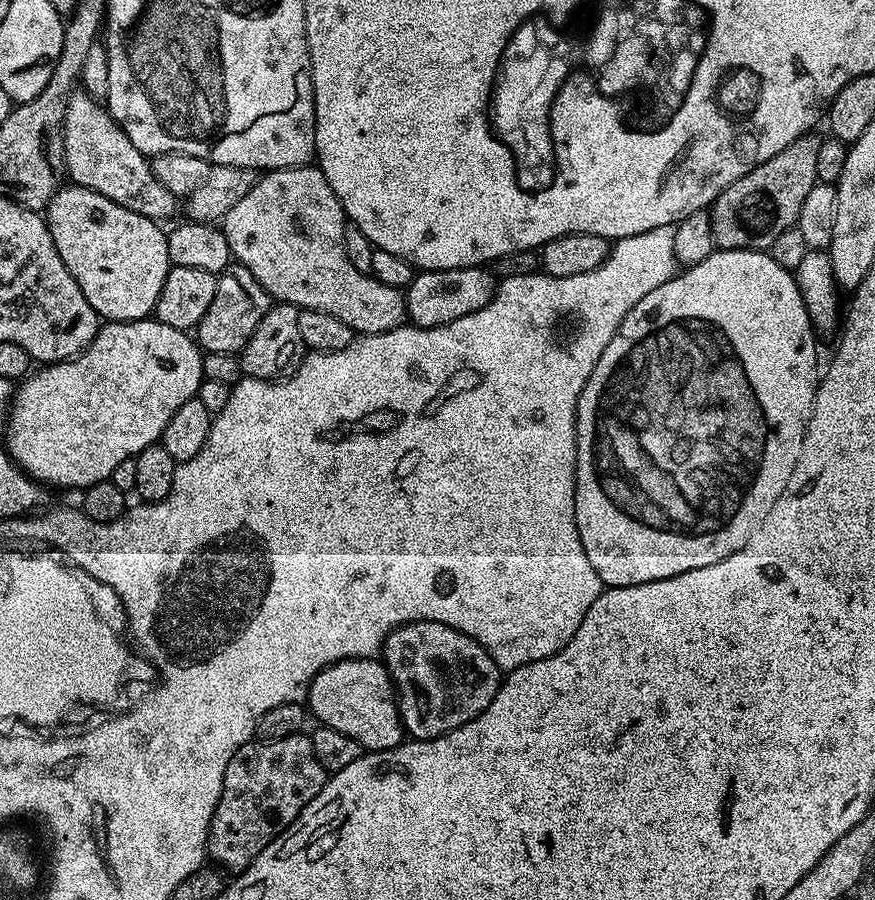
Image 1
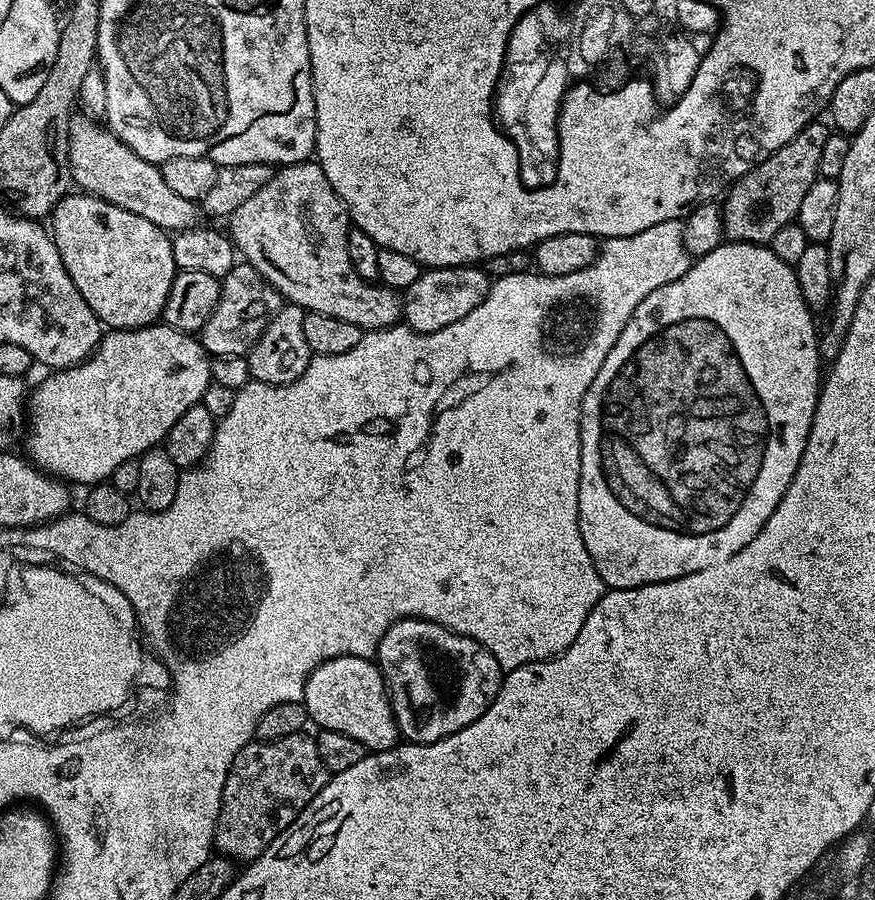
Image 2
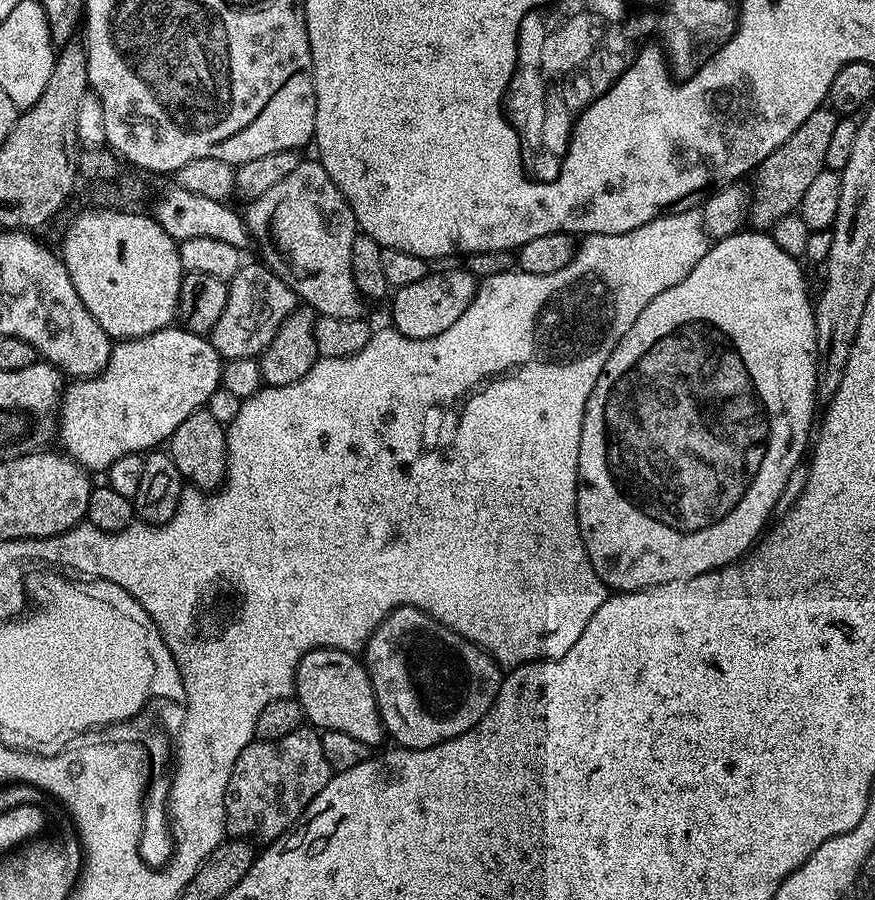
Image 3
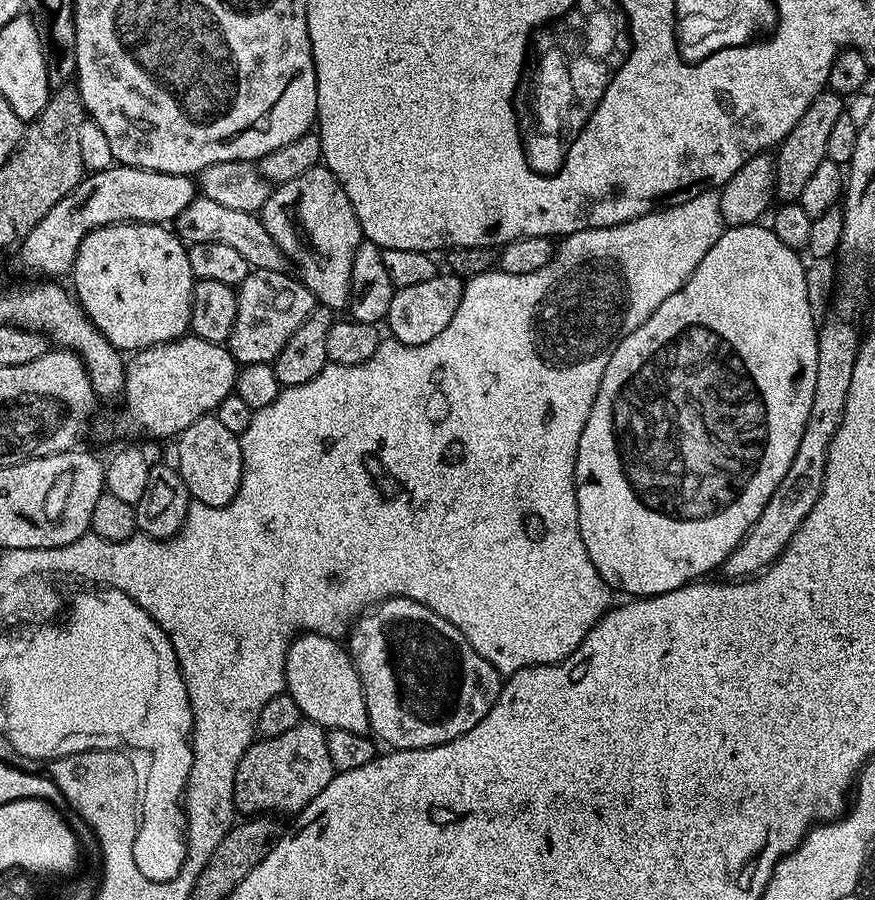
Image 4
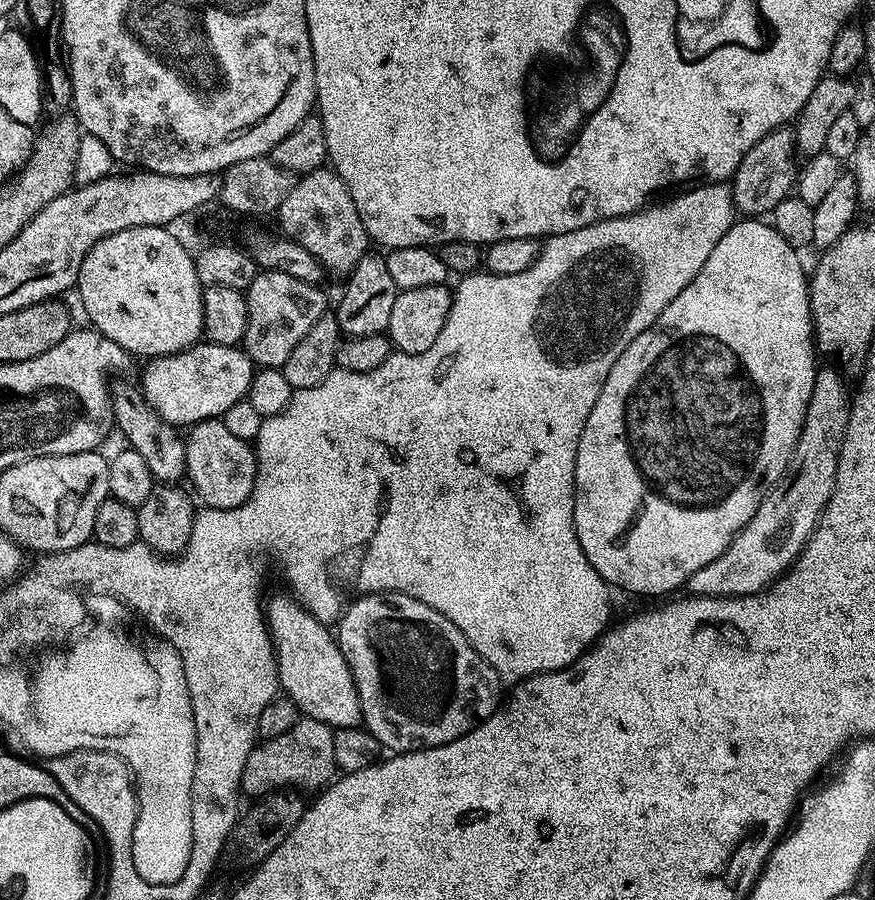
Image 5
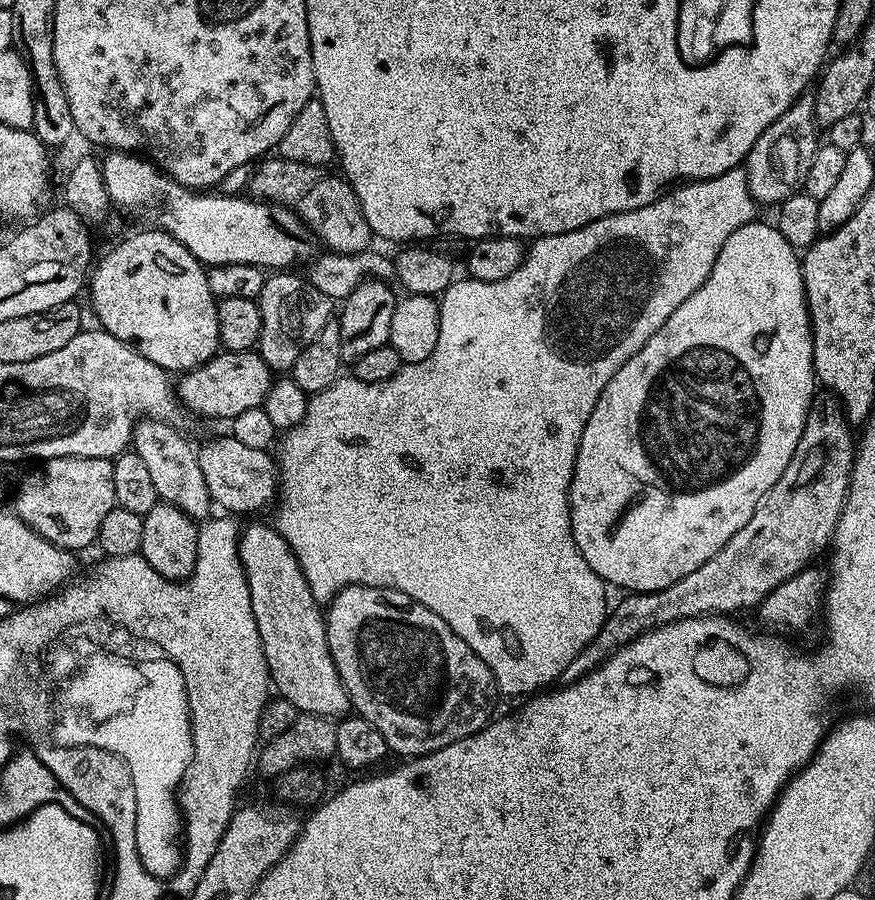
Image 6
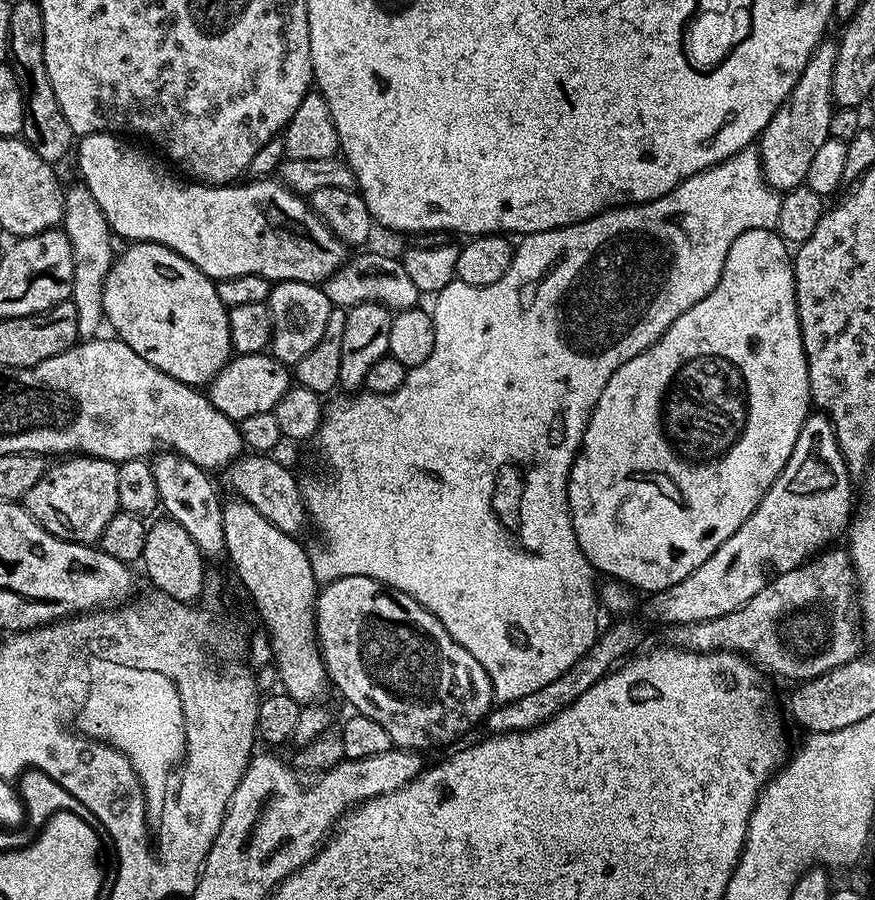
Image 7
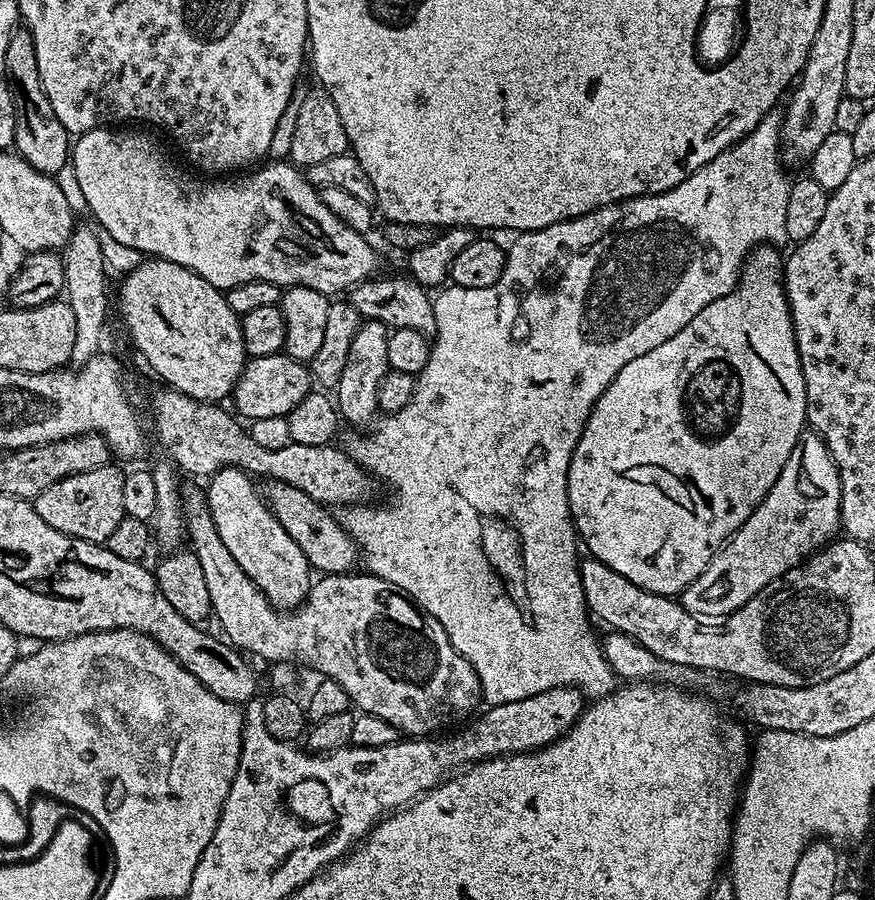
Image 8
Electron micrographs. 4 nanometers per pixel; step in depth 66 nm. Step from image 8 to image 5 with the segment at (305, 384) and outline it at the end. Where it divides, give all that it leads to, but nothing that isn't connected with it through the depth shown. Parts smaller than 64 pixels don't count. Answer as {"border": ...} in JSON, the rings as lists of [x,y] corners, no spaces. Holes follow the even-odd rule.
{"border":[[[201,342],[176,356],[158,356],[144,372],[144,400],[167,424],[191,426],[223,417],[230,406],[245,399],[252,385],[254,365],[243,347]]]}

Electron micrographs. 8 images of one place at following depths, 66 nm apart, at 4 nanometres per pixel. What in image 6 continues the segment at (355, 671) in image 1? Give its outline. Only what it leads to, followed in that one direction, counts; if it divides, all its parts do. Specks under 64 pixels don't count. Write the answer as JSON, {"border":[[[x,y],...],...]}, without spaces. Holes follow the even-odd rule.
{"border":[[[252,524],[240,533],[240,561],[250,590],[250,606],[258,622],[258,634],[262,638],[262,650],[268,663],[270,684],[279,695],[294,702],[297,713],[309,712],[315,716],[340,718],[349,711],[348,691],[334,666],[330,646],[326,638],[326,616],[314,598],[308,580],[290,545],[277,534],[275,527]]]}

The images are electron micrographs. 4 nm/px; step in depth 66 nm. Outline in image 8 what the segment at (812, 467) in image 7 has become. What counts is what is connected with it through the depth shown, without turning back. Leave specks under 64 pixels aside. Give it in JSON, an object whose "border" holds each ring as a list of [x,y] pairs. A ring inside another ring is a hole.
{"border":[[[808,430],[798,438],[794,450],[790,450],[790,458],[786,458],[778,482],[770,486],[764,501],[716,553],[706,570],[679,593],[679,604],[695,616],[726,617],[746,606],[746,602],[770,586],[770,582],[782,578],[782,574],[820,551],[840,531],[838,466],[824,439]]]}

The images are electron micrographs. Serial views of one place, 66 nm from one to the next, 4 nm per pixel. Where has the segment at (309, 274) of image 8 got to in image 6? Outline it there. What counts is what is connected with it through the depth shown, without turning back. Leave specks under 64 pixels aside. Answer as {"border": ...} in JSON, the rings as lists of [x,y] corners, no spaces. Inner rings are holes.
{"border":[[[131,152],[107,153],[100,165],[105,190],[113,205],[136,212],[139,208],[160,208],[156,212],[155,227],[169,232],[174,239],[186,246],[190,254],[205,266],[214,264],[253,264],[265,270],[292,270],[299,260],[308,262],[317,255],[318,244],[308,227],[300,223],[300,217],[291,207],[282,204],[270,204],[266,200],[249,198],[244,194],[209,194],[204,190],[183,188],[181,184],[164,175],[151,160]]]}

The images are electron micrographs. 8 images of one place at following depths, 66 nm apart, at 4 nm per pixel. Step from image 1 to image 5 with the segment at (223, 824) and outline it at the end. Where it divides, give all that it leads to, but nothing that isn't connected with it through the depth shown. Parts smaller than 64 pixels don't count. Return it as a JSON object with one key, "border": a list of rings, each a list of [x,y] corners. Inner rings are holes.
{"border":[[[301,715],[298,722],[294,722],[291,730],[286,730],[286,734],[278,734],[278,738],[260,740],[253,747],[250,758],[246,758],[246,766],[242,770],[241,789],[248,792],[252,798],[264,798],[273,792],[284,792],[285,790],[304,790],[300,788],[323,789],[332,783],[337,775],[338,769],[334,762],[334,729],[326,722],[318,722],[314,718]]]}

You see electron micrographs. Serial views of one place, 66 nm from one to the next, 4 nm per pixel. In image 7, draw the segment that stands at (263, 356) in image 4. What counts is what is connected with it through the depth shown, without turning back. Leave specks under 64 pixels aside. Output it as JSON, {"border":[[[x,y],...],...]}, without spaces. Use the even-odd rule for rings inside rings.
{"border":[[[293,280],[275,281],[268,289],[267,306],[272,319],[272,343],[270,354],[279,364],[294,366],[322,342],[326,334],[326,322],[334,305],[328,301],[323,287]]]}

